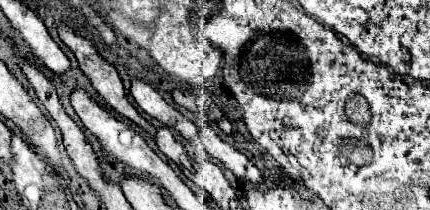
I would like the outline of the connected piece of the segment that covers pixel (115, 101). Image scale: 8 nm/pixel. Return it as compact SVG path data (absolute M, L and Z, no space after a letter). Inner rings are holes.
M60 26L60 40L74 52L74 56L76 56L76 60L80 64L80 70L90 80L92 88L100 94L100 98L106 102L106 106L112 108L114 112L118 112L120 116L128 118L136 126L140 126L152 138L156 138L156 128L150 126L138 114L138 110L128 102L124 86L122 86L122 80L118 76L116 68L98 56L98 52L92 46L92 42L76 36L72 30L62 28L62 26Z

